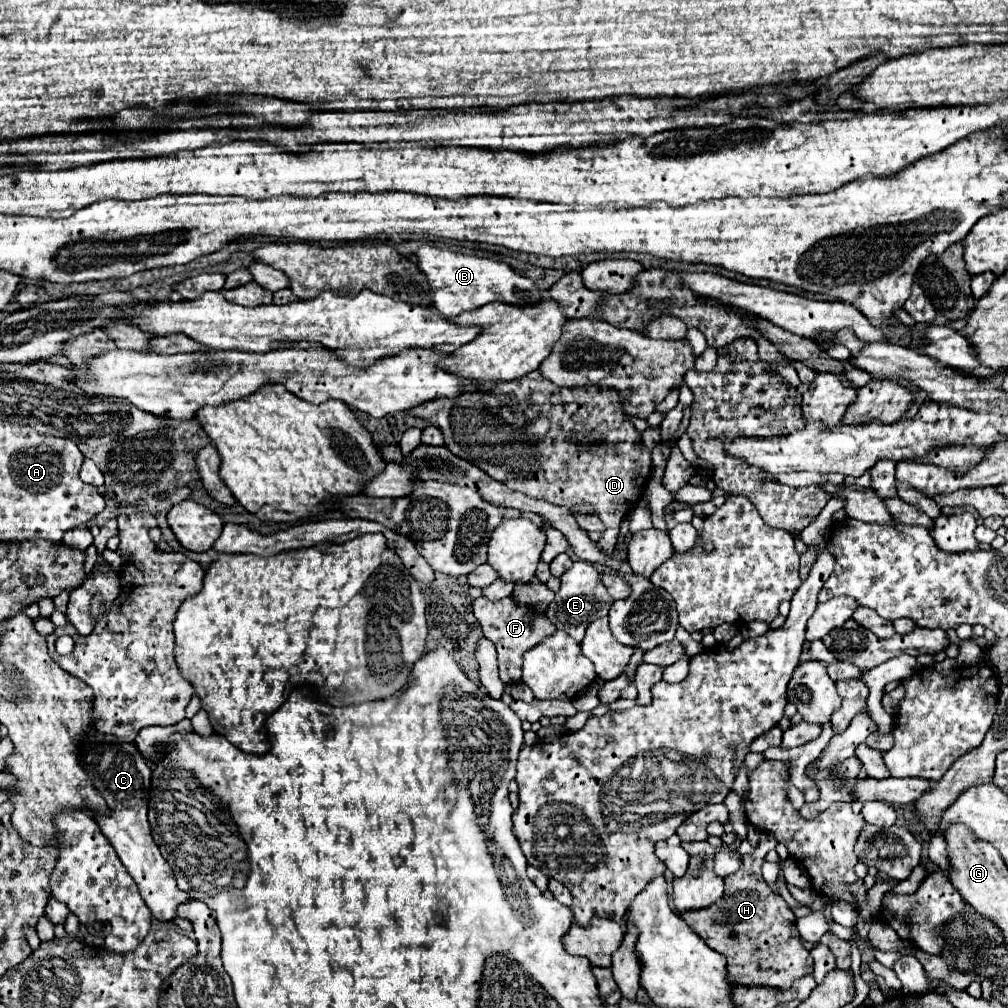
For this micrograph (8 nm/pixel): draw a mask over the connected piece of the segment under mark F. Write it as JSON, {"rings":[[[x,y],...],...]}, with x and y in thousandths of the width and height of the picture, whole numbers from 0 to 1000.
{"rings":[[[475,592],[469,596],[469,610],[473,618],[479,624],[479,630],[491,638],[493,642],[493,660],[495,660],[495,674],[499,678],[513,678],[517,676],[517,660],[519,660],[519,648],[535,640],[539,634],[551,628],[549,618],[541,610],[533,610],[527,602],[513,602],[507,592],[485,596],[481,592]]]}

